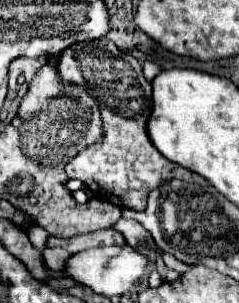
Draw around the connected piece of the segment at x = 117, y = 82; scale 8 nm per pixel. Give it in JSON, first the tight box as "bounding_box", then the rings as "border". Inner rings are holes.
{"bounding_box":[57,37,205,211],"border":[[[101,37],[97,41],[69,45],[59,55],[57,71],[63,81],[85,87],[87,93],[97,99],[97,105],[103,105],[103,137],[101,141],[85,147],[67,163],[65,173],[71,179],[83,181],[99,199],[135,211],[143,211],[147,207],[147,193],[157,189],[161,181],[205,181],[201,175],[165,159],[149,141],[147,119],[153,105],[151,83],[143,77],[141,63],[133,55],[121,51],[113,41]]]}

